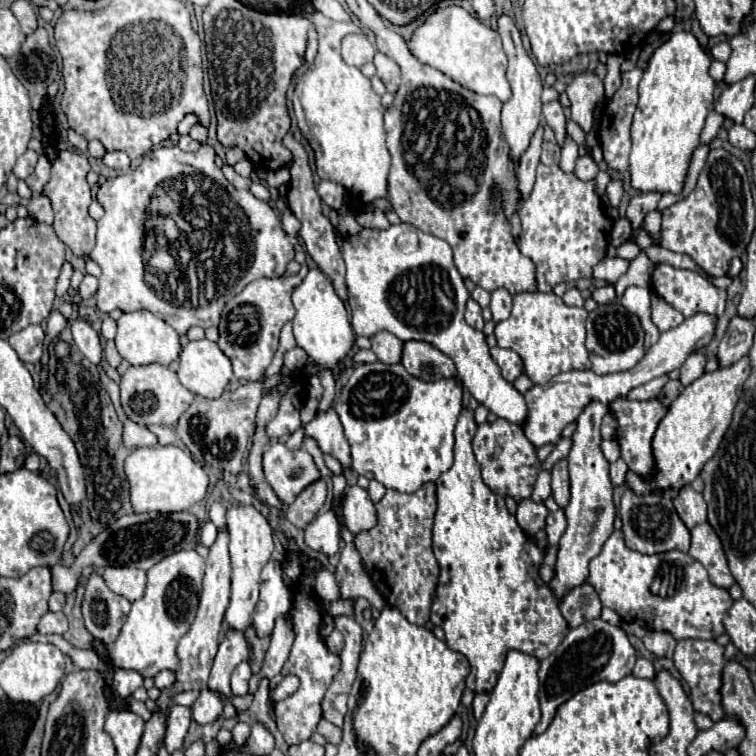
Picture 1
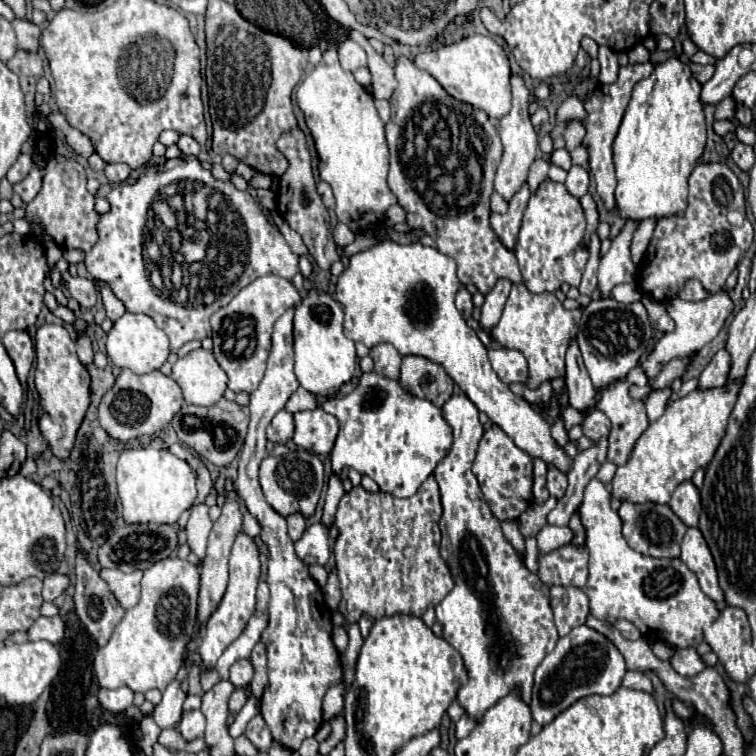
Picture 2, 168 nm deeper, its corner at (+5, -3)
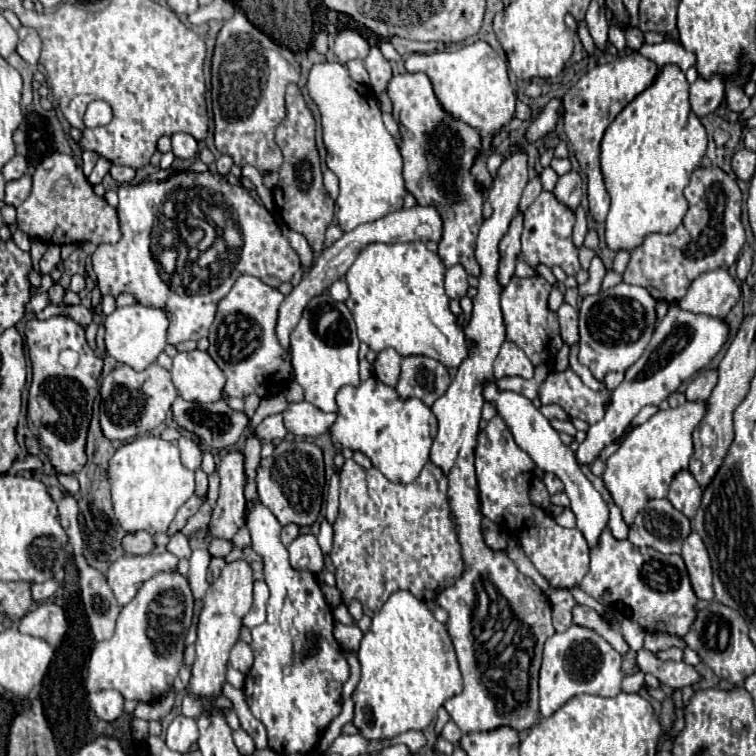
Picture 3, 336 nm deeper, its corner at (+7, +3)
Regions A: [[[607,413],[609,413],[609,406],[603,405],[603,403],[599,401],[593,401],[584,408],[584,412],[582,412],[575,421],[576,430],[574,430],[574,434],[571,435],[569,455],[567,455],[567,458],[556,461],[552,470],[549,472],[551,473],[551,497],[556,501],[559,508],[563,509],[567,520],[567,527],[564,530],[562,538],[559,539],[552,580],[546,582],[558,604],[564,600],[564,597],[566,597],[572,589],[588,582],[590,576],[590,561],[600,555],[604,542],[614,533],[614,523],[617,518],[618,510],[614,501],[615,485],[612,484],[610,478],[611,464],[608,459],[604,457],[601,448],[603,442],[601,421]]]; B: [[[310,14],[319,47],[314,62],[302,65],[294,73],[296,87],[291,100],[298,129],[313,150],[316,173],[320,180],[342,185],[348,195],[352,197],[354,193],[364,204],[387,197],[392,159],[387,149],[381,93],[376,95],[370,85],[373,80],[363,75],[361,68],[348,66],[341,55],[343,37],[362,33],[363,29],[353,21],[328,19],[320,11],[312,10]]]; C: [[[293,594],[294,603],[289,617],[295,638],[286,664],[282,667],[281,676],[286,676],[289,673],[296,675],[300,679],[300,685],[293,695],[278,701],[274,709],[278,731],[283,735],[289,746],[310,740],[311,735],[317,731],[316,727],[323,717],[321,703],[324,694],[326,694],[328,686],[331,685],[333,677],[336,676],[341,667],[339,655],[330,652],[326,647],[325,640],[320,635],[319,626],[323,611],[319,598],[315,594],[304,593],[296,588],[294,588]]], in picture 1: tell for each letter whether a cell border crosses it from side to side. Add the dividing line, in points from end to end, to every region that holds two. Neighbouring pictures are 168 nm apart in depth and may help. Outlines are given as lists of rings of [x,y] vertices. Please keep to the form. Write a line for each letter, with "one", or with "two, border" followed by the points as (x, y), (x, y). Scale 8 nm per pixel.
A: two, border (567, 458), (569, 499), (564, 509)
B: one
C: one

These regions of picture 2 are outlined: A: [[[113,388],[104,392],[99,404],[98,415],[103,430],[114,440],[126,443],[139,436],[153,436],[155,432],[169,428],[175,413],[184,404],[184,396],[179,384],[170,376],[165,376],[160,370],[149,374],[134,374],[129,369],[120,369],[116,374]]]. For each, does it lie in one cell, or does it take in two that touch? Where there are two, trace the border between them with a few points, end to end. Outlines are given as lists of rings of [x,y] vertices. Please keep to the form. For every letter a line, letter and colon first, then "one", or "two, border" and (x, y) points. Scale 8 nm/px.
A: one

